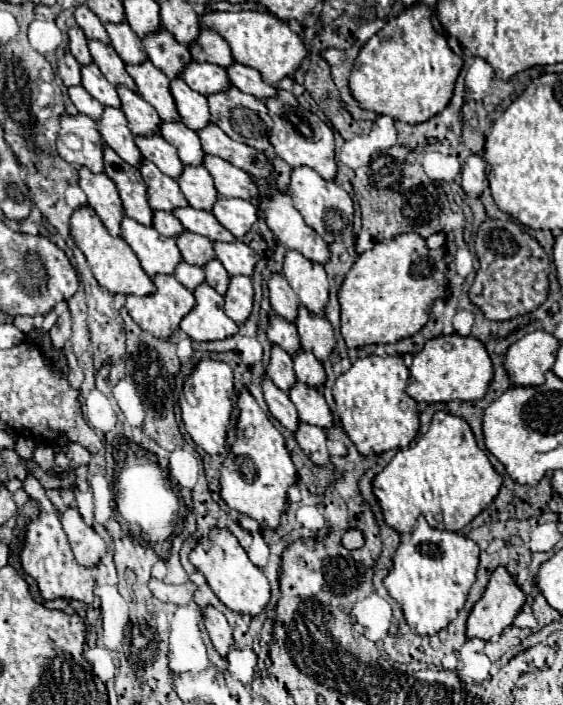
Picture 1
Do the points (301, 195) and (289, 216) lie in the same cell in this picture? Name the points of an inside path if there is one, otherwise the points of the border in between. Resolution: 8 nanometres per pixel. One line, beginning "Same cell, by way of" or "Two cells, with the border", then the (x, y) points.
Two cells, with the border (288, 191), (292, 197), (294, 208), (300, 212), (304, 222), (310, 228), (313, 228), (318, 233), (318, 236), (329, 245)

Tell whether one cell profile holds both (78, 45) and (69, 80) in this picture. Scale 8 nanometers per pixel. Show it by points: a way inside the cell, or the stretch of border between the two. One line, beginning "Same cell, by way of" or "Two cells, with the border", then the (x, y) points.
Two cells, with the border (66, 48), (69, 49), (70, 54), (72, 54), (72, 56), (76, 58), (76, 60), (81, 64), (81, 66)

